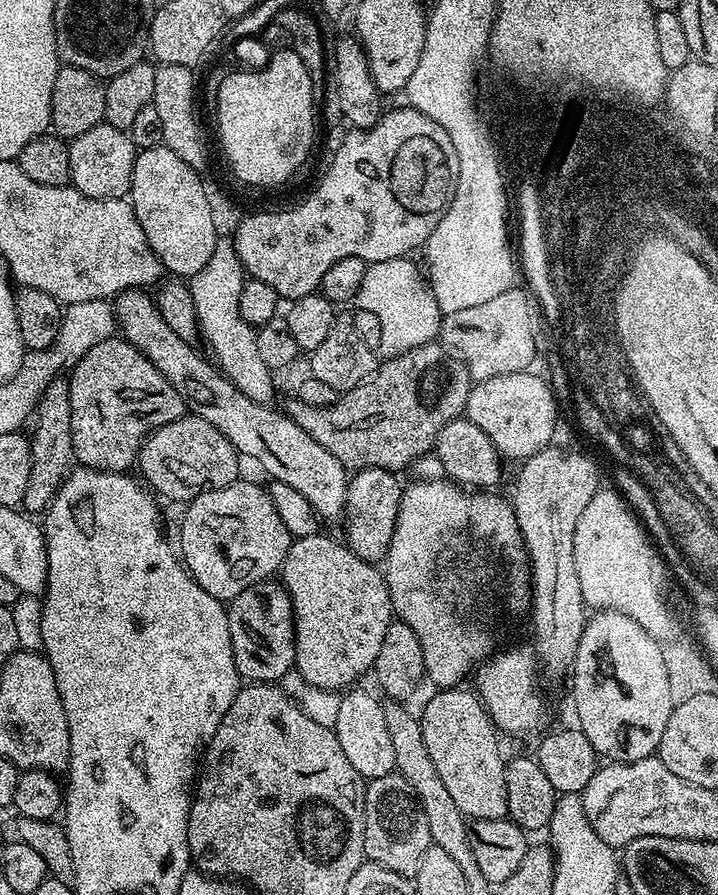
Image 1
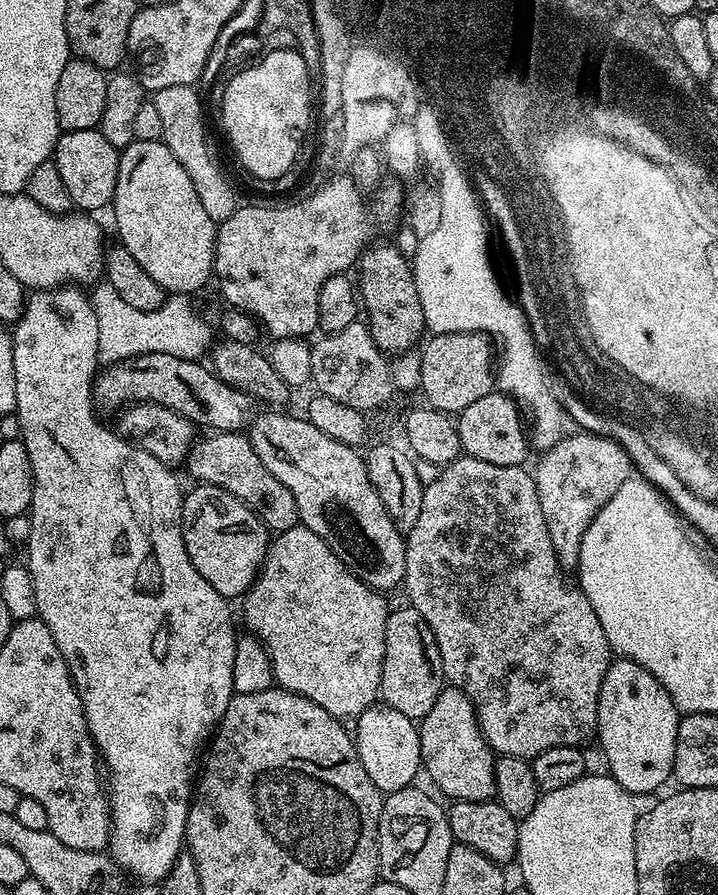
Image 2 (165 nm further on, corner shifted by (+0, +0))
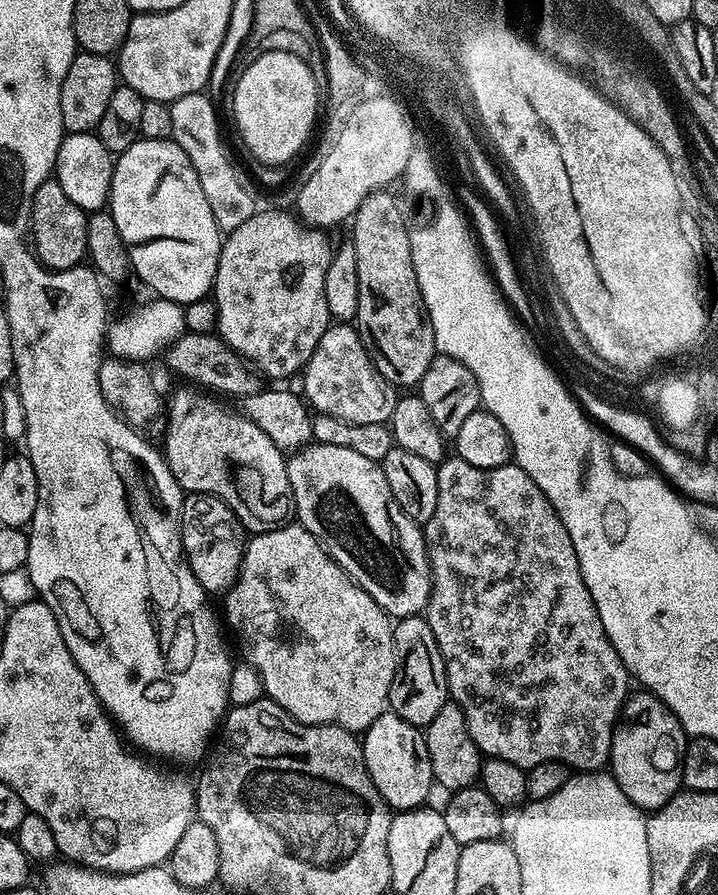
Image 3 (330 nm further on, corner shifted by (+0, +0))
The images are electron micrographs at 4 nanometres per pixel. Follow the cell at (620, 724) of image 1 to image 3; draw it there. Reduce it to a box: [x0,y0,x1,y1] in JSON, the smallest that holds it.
[608,691,686,810]

